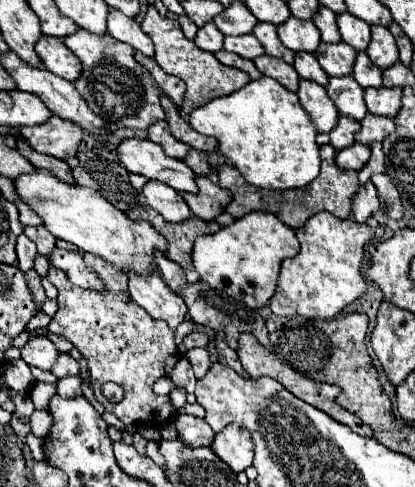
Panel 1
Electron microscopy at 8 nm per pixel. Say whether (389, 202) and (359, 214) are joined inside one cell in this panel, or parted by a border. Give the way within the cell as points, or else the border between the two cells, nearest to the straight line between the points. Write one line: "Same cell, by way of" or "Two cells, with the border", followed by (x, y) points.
Two cells, with the border (370, 181), (373, 181), (373, 184), (377, 189), (377, 196), (379, 199), (379, 209), (374, 213), (374, 215), (372, 215), (372, 217)

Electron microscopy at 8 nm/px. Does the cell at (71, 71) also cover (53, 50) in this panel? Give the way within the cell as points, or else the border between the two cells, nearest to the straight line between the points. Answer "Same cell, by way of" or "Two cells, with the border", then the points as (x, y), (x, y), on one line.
Same cell, by way of (61, 57)

